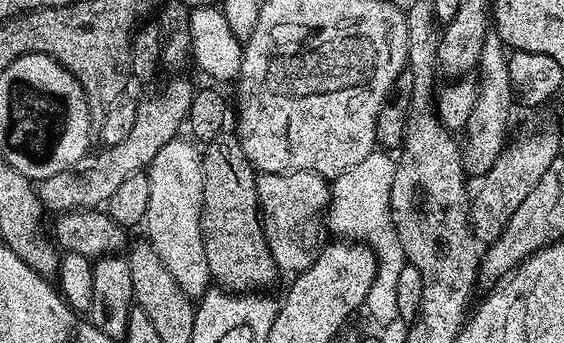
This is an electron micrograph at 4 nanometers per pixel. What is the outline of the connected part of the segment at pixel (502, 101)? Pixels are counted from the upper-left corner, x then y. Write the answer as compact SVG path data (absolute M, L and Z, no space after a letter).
M489 33L486 45L482 45L482 57L478 68L478 86L476 88L476 104L472 116L468 119L466 134L462 139L464 170L469 176L483 177L492 168L494 161L504 152L508 135L508 118L512 115L514 100L510 85L510 69L508 68L509 52L499 35Z

